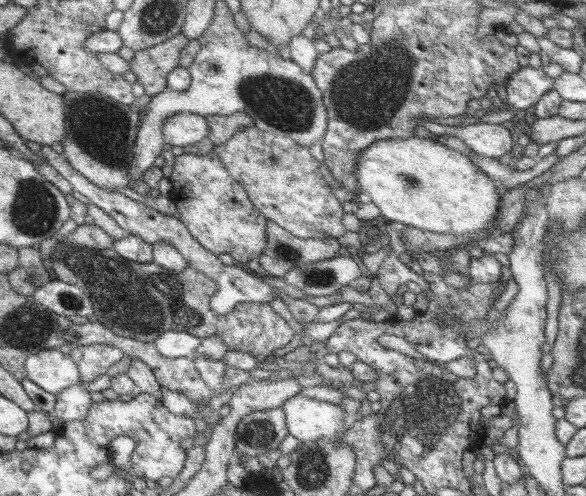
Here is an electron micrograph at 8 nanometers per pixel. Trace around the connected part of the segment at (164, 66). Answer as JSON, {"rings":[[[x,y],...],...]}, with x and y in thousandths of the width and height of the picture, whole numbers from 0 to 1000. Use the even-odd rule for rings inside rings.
{"rings":[[[305,65],[302,71],[283,79],[278,89],[261,91],[254,99],[230,103],[230,113],[220,125],[220,143],[225,143],[232,151],[232,163],[244,171],[247,190],[263,194],[285,177],[285,151],[292,147],[292,141],[305,133],[309,99],[319,95],[323,81],[316,69]]]}

